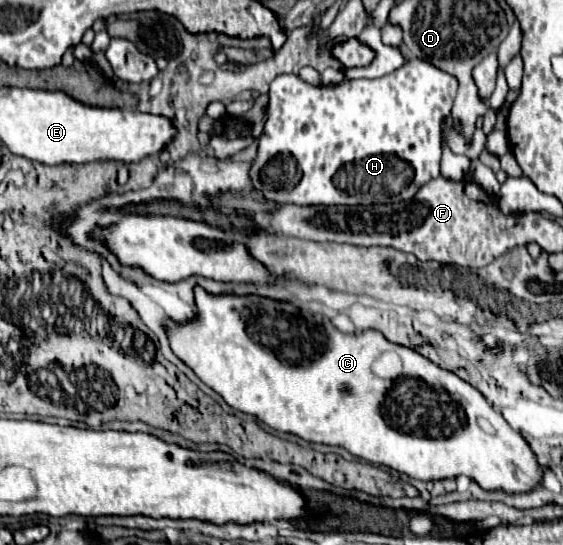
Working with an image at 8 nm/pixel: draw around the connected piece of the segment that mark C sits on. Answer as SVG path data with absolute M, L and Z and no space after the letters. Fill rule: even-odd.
M197 287L195 291L195 301L197 301L197 311L201 315L201 319L197 319L197 327L181 327L181 331L169 331L169 339L171 339L171 347L175 351L175 355L187 363L195 373L197 377L207 383L211 389L215 389L227 405L231 405L233 409L241 411L241 413L247 413L247 415L253 415L257 417L259 421L263 421L265 425L273 427L275 431L285 431L285 433L293 433L293 435L299 435L301 439L309 441L309 443L323 443L323 445L341 445L345 447L351 455L355 457L361 457L373 465L385 465L385 467L391 467L399 473L405 473L413 479L421 479L421 481L437 481L437 479L451 479L451 477L459 477L459 475L465 475L469 479L473 479L475 483L479 483L485 491L505 491L505 493L527 493L527 491L533 491L541 479L543 479L543 469L533 453L533 449L529 447L529 443L523 439L523 435L519 431L515 431L505 419L501 413L497 413L487 401L485 397L475 389L471 387L469 383L465 383L463 379L459 379L457 375L453 375L451 371L441 371L441 367L437 367L435 363L429 363L429 359L425 359L423 355L419 355L417 351L409 351L409 347L401 347L401 345L395 345L395 343L389 343L379 331L363 331L363 333L357 333L357 335L345 335L341 331L337 331L333 327L333 331L323 331L323 329L317 329L313 331L303 331L299 329L299 317L297 317L297 309L291 307L291 305L285 305L285 303L277 303L277 301L271 301L271 299L263 299L263 297L235 297L235 295L221 295L221 297L213 297L209 293L205 293L201 287ZM385 351L395 351L401 359L403 365L411 365L411 373L403 373L403 385L395 391L397 391L397 417L395 421L391 419L391 415L387 415L383 411L383 401L387 397L387 391L391 389L391 381L389 379L377 379L371 371L371 365L379 359L379 355L383 355Z

